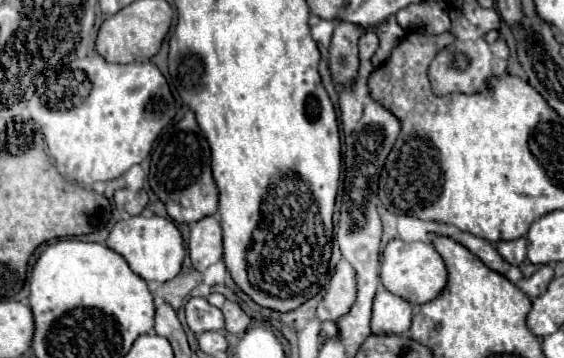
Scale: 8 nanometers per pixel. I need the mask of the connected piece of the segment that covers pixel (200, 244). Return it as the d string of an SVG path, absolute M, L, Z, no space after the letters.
M204 216L202 220L190 224L188 250L194 268L200 272L222 260L222 226L214 216Z

